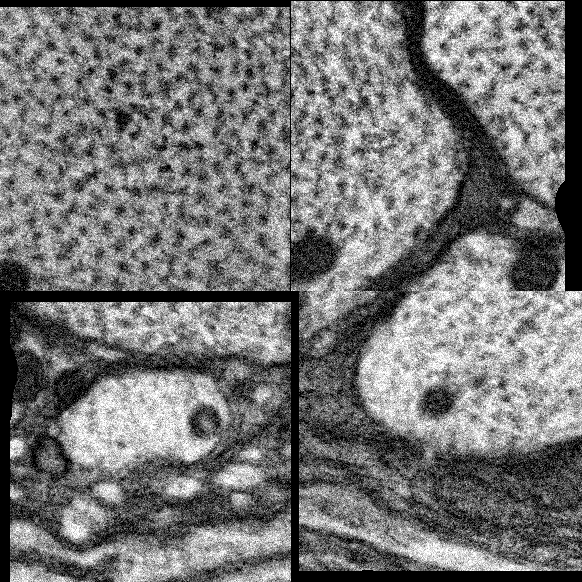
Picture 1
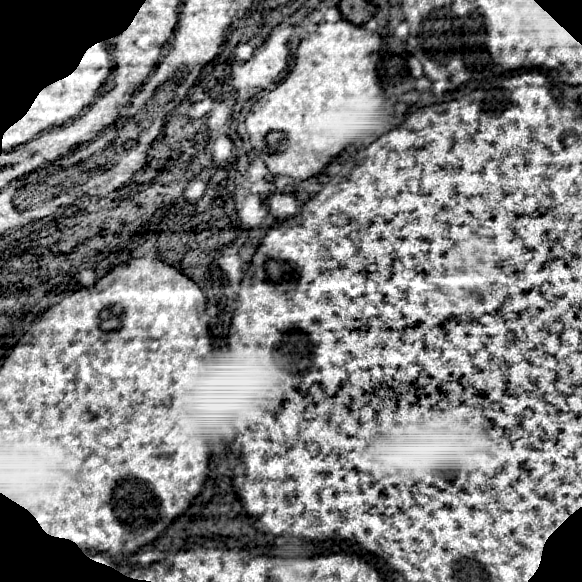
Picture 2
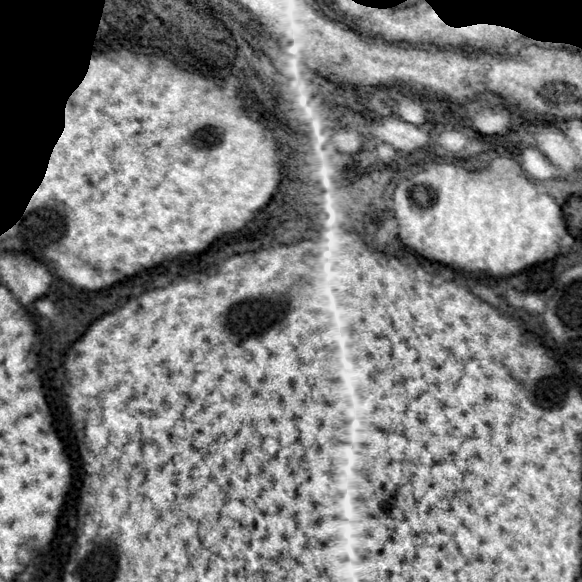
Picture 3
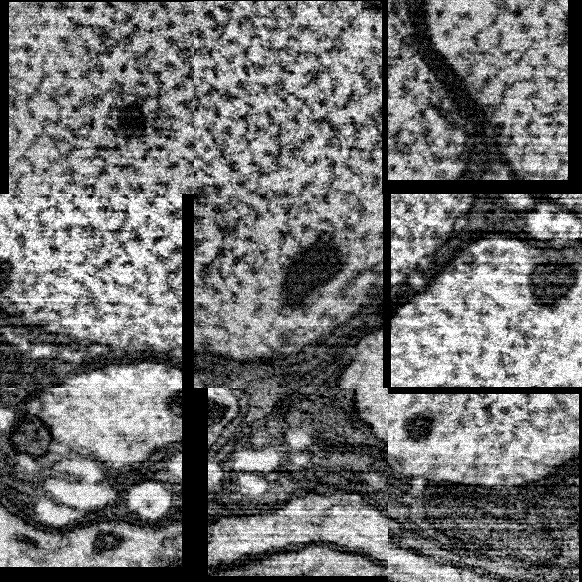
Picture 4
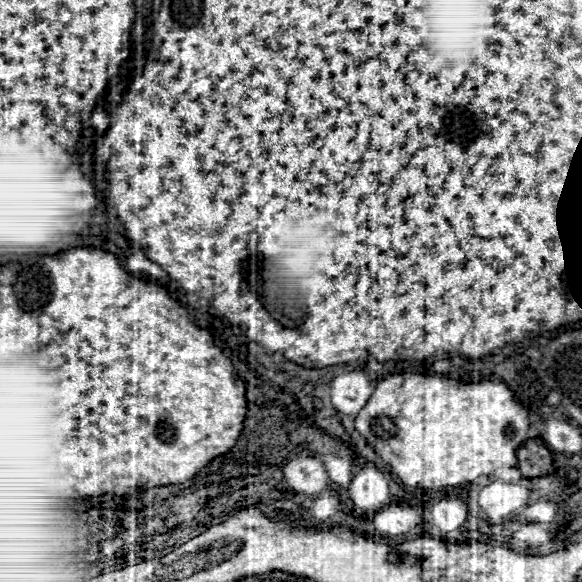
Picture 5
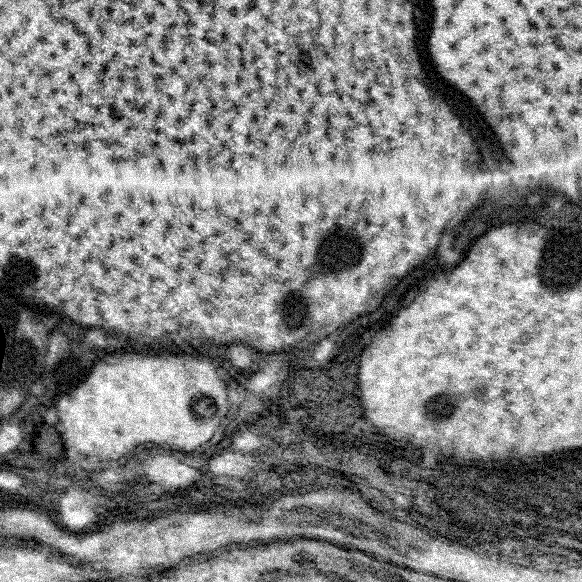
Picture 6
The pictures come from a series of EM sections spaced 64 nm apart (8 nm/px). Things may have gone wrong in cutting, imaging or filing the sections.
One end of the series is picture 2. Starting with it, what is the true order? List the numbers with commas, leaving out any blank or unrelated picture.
2, 6, 1, 3, 4, 5

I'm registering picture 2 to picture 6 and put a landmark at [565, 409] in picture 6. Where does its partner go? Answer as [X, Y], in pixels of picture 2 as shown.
[22, 403]

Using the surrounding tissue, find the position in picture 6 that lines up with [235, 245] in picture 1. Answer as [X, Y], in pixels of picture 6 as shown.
[245, 238]

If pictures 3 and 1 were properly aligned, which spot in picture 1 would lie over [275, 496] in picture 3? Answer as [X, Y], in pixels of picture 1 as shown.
[239, 107]

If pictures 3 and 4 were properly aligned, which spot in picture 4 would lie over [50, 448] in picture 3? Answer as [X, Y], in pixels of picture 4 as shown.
[454, 57]

